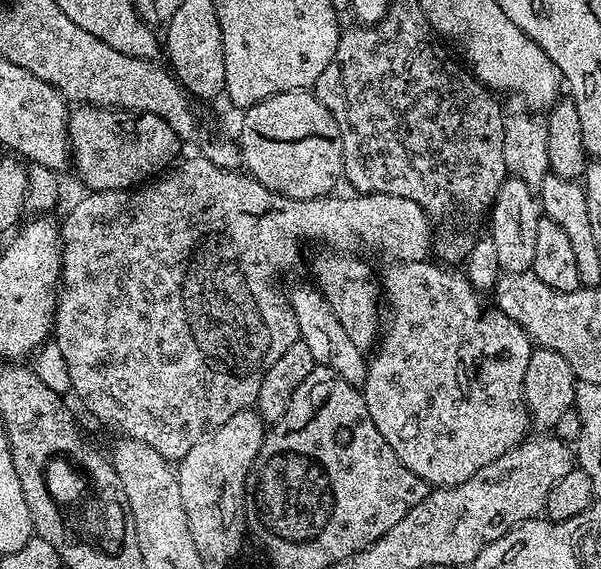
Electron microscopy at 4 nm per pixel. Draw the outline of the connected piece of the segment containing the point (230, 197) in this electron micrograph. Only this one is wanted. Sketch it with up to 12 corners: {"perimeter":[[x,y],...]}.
{"perimeter":[[209,159],[59,224],[74,395],[178,461],[300,330],[300,239],[396,263],[386,193]]}

